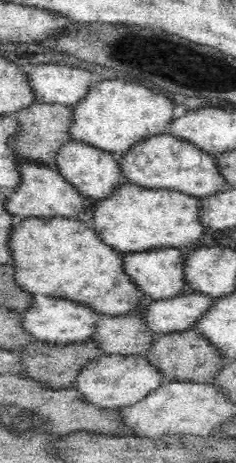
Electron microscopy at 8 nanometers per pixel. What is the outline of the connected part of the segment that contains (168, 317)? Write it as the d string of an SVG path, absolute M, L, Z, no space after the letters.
M186 291L170 299L156 299L148 305L142 319L154 335L192 328L196 319L208 311L213 299L207 295Z

